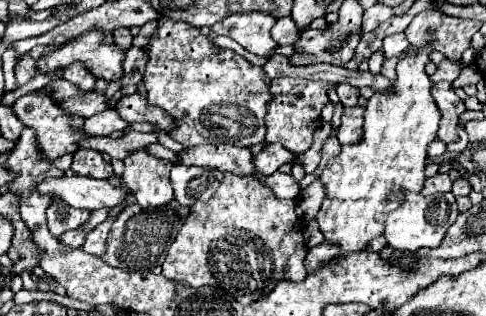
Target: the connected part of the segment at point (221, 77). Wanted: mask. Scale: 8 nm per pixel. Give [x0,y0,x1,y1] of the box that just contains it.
[145,18,269,148]

